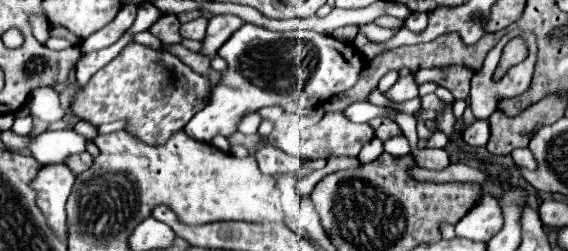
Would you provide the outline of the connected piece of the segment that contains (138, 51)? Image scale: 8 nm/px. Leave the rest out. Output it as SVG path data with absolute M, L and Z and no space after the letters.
M129 42L107 66L81 86L73 100L71 112L81 120L101 126L105 122L125 120L125 132L151 146L165 144L175 132L209 104L211 82L207 76L193 72L177 56Z

